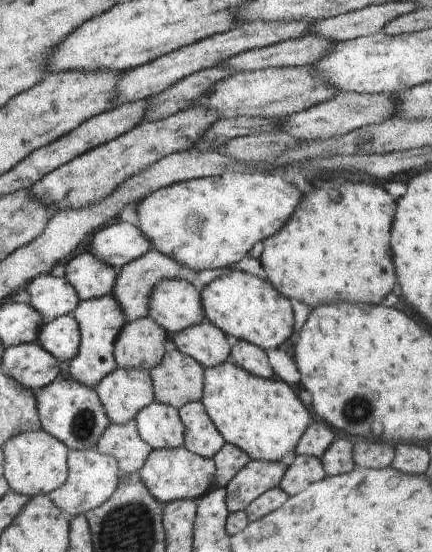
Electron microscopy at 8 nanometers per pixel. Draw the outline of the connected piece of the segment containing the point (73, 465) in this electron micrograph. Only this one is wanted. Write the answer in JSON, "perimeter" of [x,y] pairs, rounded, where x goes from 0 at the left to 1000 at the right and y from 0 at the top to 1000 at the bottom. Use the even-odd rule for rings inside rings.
{"perimeter":[[[220,812],[157,817],[155,832],[157,862],[153,873],[111,893],[111,900],[160,938],[167,938],[199,931],[204,926],[238,915],[262,897],[280,857],[264,828],[234,824],[234,819]]]}

